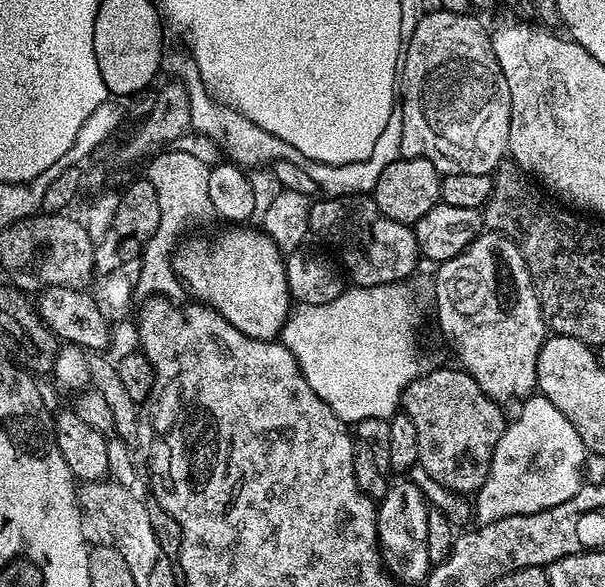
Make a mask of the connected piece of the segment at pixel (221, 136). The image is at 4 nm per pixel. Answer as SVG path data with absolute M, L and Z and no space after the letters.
M185 59L182 66L184 78L183 88L190 94L191 127L200 134L204 134L215 141L233 162L244 168L256 168L267 165L278 159L287 159L291 150L282 139L268 134L262 127L256 126L248 118L244 118L238 111L232 111L225 105L219 104L200 78L199 67L191 59Z

